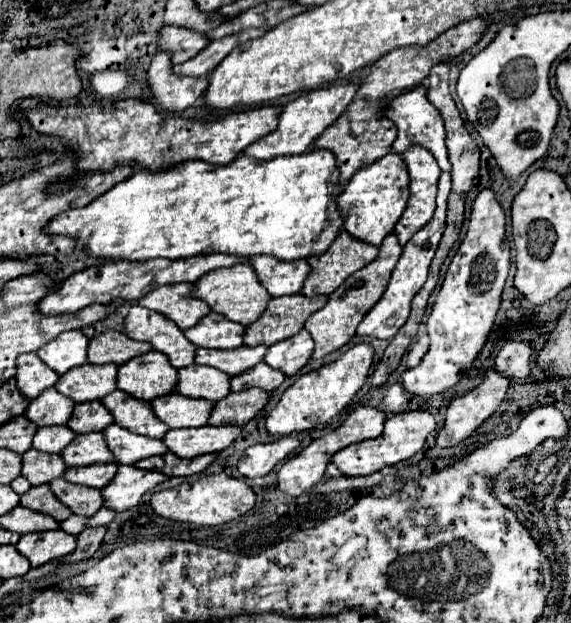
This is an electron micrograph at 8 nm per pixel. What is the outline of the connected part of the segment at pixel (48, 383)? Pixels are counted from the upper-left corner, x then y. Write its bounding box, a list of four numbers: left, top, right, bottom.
[17,353,59,399]

